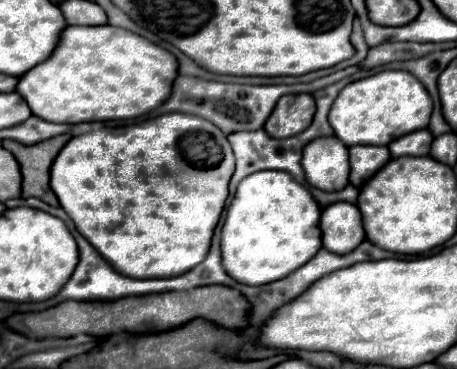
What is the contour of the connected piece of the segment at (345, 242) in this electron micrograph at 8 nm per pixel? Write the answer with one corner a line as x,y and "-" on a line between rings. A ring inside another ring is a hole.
336,202
322,210
322,246
334,254
350,254
364,242
360,210
350,202

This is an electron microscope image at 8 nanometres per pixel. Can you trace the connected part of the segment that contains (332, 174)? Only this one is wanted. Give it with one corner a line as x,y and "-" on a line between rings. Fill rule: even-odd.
336,136
316,138
306,144
300,164
314,188
338,192
348,186
348,148

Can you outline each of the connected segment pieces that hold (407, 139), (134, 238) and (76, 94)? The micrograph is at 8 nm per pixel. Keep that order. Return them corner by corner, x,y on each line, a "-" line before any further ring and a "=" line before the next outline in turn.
424,128
424,130
410,132
408,136
402,136
400,140
394,140
388,146
388,150
390,150
392,158
400,158
400,156
428,156
432,140
434,140
434,136
=
174,112
174,114
164,114
164,116
158,116
158,118
152,118
152,120
134,122
130,126
126,126
124,132
120,132
120,134
110,134
106,130
92,130
92,132
86,132
82,136
72,138
60,150
58,158
52,164
50,186
60,200
60,206
66,210
66,214
76,224
76,230
116,270
120,270
120,272
124,272
126,276
132,276
132,278
168,278
168,276
178,276
178,274
188,272
190,268
200,264
200,260
204,260
204,254
208,254
210,238
214,234
214,228
216,228
216,224
220,220
220,214
224,210
224,202
228,198
228,182
230,182
232,172
234,172
234,154
232,154
232,148
230,148
226,136
220,132
220,128
216,128
212,122
208,122
204,118
=
110,24
66,26
52,56
28,70
16,92
24,96
34,116
48,122
104,122
144,116
168,100
178,60
158,44

